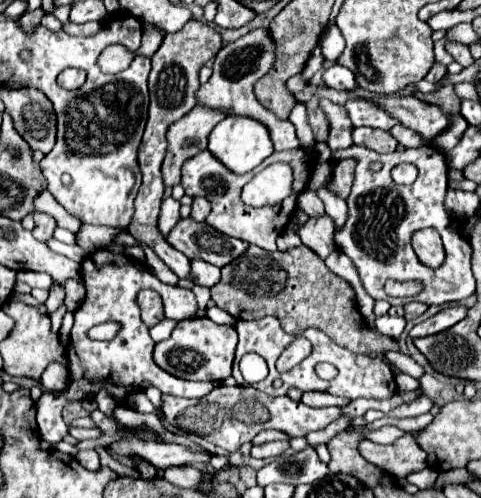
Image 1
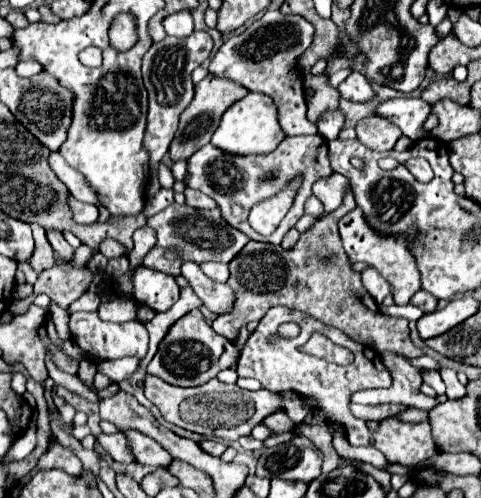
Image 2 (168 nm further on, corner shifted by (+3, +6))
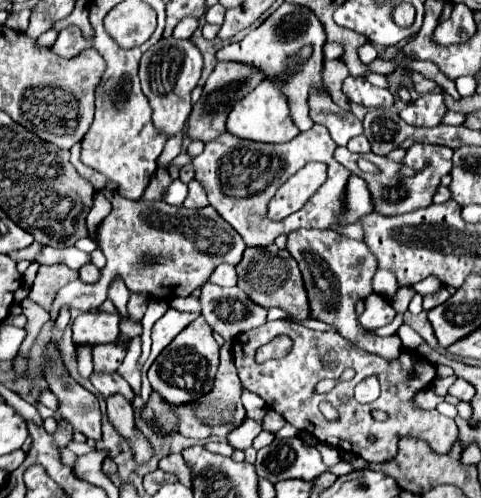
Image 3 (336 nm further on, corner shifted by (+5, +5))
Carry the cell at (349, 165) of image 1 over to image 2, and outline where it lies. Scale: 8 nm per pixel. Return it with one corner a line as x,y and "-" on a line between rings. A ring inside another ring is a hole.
347,194
341,208
317,220
317,224
305,236
301,236
301,240
291,250
283,250
281,246
263,242
249,242
229,262
231,278
227,284
235,290
235,308
231,314
215,318
213,330
217,330
231,342
237,342
239,330
245,324
259,320
273,306
287,306
341,330
355,342
375,346
377,352
395,350
401,352
405,358
423,356
425,352
417,348
409,338
409,322
405,318
379,314
379,306
361,284
361,274
353,270
353,264
345,256
337,232
337,222
353,208
355,198

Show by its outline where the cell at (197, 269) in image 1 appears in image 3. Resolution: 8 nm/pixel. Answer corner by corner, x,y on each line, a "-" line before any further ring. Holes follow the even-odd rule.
219,265
211,277
209,277
211,283
215,285
221,285
221,287
233,287
237,283
237,273
235,273
235,267
233,265

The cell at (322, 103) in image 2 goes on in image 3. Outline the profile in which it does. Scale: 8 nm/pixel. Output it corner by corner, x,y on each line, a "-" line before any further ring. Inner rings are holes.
325,61
323,63
323,85
329,95
333,97
333,101
337,105
341,105
343,109
349,109
349,101
341,93
341,83
345,81
347,75
349,75
349,71
343,61

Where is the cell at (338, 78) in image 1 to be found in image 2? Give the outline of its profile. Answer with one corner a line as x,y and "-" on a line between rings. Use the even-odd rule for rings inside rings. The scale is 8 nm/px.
353,72
345,82
339,84
339,92
341,98
351,100
351,102
371,102
375,98
375,90
371,88
371,82
361,74
361,72

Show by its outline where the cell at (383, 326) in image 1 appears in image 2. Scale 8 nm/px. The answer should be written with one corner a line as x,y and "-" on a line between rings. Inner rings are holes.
379,304
379,310
385,316
403,316
407,320
419,320
419,316
423,314
423,310
419,310
413,304
405,304
405,306
383,306
383,304

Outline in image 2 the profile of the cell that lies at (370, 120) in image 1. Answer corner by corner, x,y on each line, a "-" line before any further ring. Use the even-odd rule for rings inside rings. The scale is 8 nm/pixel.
403,96
403,98
393,98
393,100
383,102
375,114
385,116
387,120
395,122
403,130
403,134
415,142
425,136
421,128
427,116
431,114
431,106
421,98

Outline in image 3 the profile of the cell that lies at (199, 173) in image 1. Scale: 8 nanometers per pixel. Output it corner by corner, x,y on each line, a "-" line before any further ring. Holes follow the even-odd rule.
313,125
307,133
299,133
295,139
283,145
263,145
255,141
239,141
229,133
223,133
215,141
205,145
205,151
193,159
195,179
203,185
209,205
229,221
235,231
243,237
249,247
271,245
279,235
289,235
299,227
317,227
327,229
337,221
337,213
343,209
343,183
349,177
349,171
343,165
337,165
333,153
337,145
329,137
329,131
323,125
-
309,161
321,161
327,165
327,183
317,191
317,215
295,215
295,219
287,217
285,223
273,223
265,217
267,201
275,195
279,185
283,185
297,169
307,165

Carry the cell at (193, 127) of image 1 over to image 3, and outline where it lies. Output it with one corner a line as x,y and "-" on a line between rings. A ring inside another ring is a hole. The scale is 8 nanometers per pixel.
217,63
217,67
213,69
213,73
209,75
203,91
201,99
193,105
191,115
187,119
187,129
185,135
191,141
203,141
209,143
215,137
219,137
225,131
225,119
229,115
229,111
233,109
233,105
237,101
241,101
249,91
253,91
259,83
263,81
263,77
259,77
259,73
255,73
255,69
251,69
249,65
231,65
231,63

